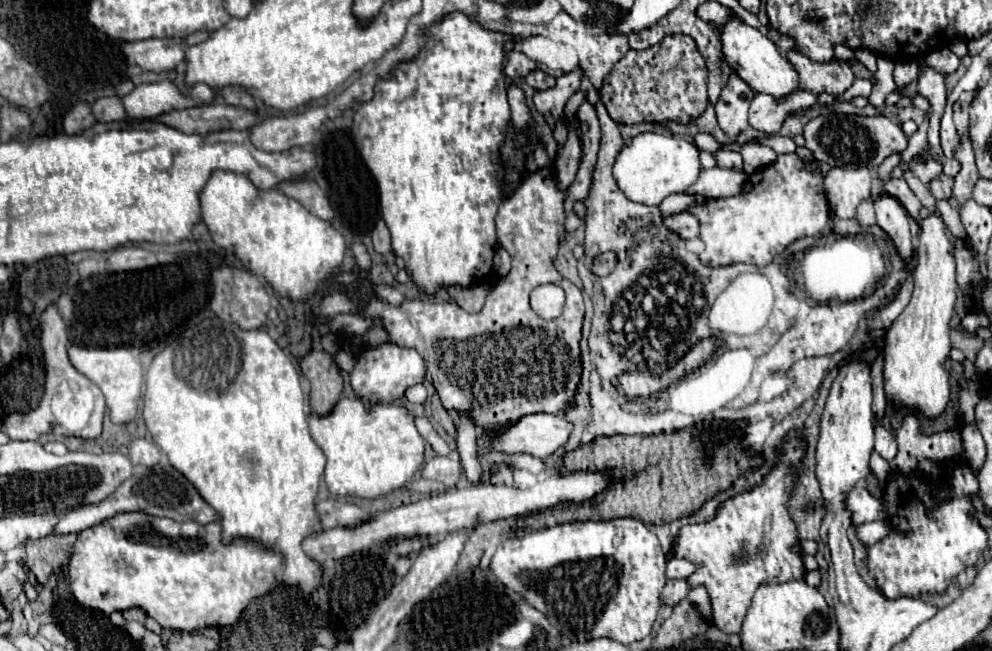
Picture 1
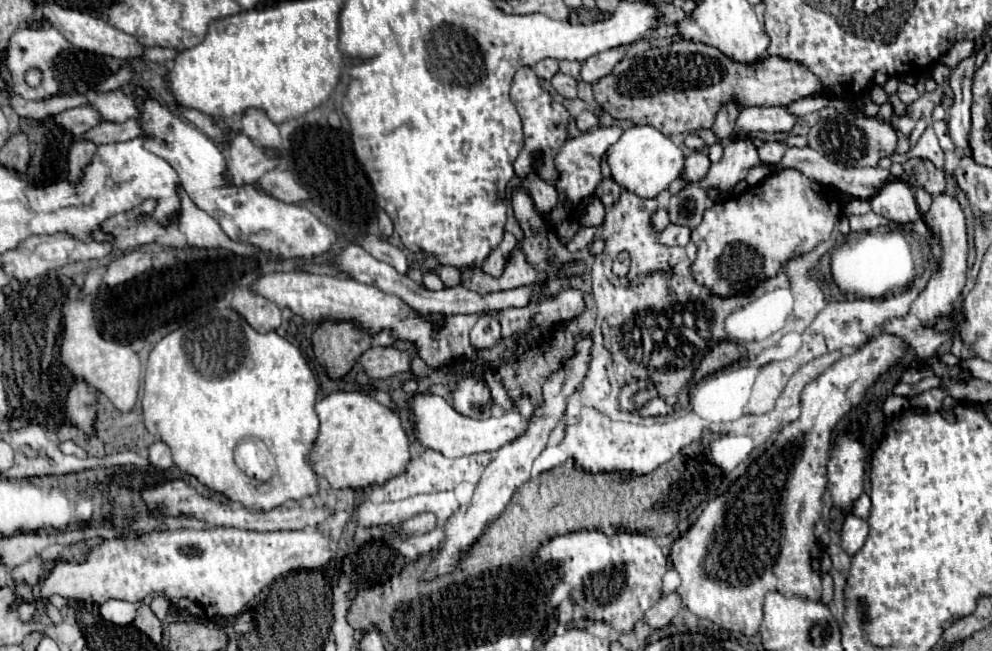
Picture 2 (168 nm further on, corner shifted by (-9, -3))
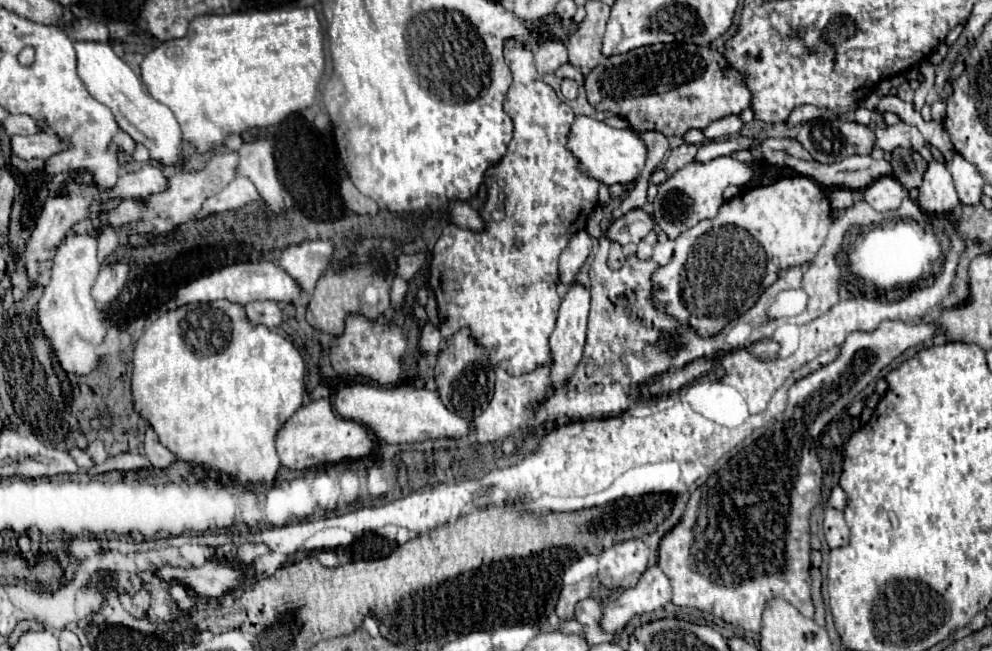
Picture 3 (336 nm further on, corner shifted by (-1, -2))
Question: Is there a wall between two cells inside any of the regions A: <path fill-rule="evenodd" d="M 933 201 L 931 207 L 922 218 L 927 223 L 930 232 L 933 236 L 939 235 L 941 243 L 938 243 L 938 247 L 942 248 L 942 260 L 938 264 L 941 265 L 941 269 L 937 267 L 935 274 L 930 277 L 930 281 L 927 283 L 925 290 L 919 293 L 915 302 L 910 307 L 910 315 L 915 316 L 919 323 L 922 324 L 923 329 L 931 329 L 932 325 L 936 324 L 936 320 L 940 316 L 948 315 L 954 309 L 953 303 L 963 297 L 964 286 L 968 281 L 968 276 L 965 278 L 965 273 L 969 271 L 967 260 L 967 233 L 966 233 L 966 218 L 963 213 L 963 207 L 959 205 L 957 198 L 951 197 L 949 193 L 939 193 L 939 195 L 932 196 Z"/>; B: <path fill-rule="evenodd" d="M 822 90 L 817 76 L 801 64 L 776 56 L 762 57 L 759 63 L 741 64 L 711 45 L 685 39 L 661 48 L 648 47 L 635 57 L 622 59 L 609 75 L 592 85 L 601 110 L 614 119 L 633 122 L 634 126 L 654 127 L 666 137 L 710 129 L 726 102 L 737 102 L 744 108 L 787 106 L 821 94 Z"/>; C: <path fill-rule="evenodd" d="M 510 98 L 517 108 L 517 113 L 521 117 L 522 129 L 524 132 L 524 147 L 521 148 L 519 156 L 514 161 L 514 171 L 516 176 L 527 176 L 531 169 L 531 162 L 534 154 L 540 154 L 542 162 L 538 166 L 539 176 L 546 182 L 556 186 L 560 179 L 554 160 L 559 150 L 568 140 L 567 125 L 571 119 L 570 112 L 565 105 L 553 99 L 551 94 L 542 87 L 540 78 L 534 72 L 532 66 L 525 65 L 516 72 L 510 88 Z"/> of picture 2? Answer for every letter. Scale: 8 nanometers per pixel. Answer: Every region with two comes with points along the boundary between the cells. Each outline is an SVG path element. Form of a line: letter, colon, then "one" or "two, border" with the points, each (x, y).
A: one
B: one
C: one

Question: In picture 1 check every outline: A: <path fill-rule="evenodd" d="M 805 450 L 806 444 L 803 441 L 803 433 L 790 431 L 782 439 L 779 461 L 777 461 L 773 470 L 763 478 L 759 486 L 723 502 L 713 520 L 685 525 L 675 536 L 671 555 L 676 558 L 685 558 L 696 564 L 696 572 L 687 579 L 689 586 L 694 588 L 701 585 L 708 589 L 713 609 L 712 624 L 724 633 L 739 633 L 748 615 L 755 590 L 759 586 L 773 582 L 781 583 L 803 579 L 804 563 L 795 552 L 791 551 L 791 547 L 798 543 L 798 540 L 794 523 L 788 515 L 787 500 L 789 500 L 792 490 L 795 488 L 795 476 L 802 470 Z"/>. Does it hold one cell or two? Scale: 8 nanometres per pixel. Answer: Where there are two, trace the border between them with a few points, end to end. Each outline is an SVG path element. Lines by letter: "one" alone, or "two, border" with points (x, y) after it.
A: one

